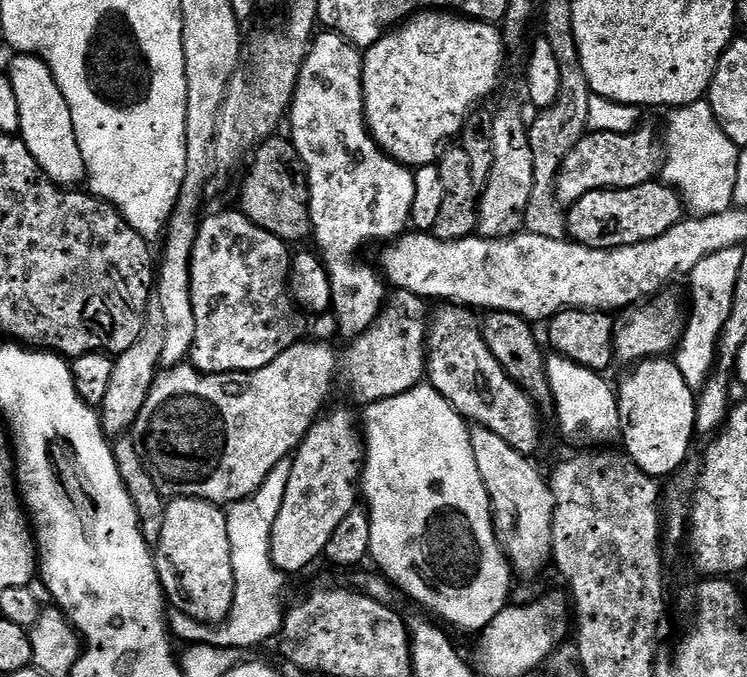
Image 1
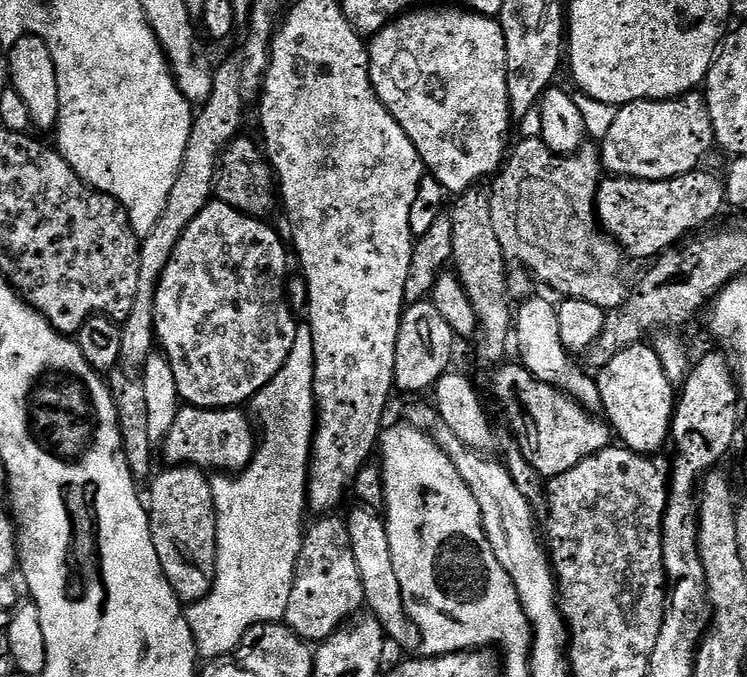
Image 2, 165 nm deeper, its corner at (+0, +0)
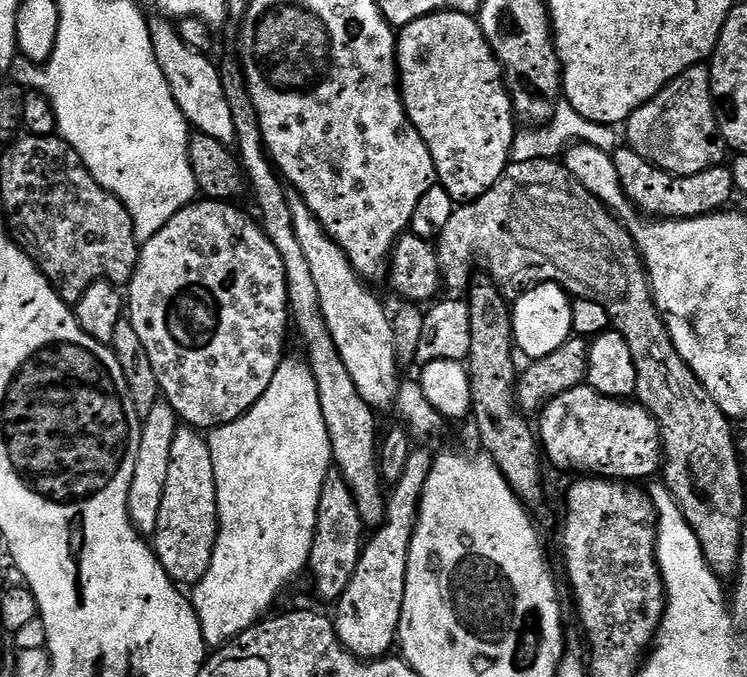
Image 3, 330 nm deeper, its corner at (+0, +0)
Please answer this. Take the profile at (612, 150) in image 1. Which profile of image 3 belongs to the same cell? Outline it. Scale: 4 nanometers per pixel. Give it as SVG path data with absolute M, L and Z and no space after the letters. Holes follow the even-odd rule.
M707 63L695 64L676 80L672 80L650 102L646 102L626 122L628 128L627 147L632 148L646 162L658 166L675 176L698 174L707 168L719 168L725 163L726 145L720 133L720 123L716 120L716 106L712 99L712 73Z

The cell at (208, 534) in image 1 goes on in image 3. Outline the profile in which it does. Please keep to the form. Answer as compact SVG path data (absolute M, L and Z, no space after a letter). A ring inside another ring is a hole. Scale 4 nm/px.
M191 426L177 427L174 443L170 446L170 470L166 477L166 490L162 494L162 510L158 510L158 526L154 533L154 551L162 562L166 574L178 586L196 585L210 570L214 558L216 536L220 533L220 515L214 478L214 458L210 454L207 439Z

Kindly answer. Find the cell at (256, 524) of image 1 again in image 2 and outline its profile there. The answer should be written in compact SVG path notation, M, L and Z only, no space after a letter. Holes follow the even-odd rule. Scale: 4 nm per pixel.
M307 326L297 327L290 358L286 358L282 370L278 370L273 380L254 398L263 439L259 441L251 464L239 474L216 474L211 477L216 507L216 580L206 598L189 603L186 608L190 634L201 661L223 661L239 649L244 636L254 626L283 621L286 614L294 570L306 531L304 512L308 503L308 470L316 434L315 345L312 331Z

